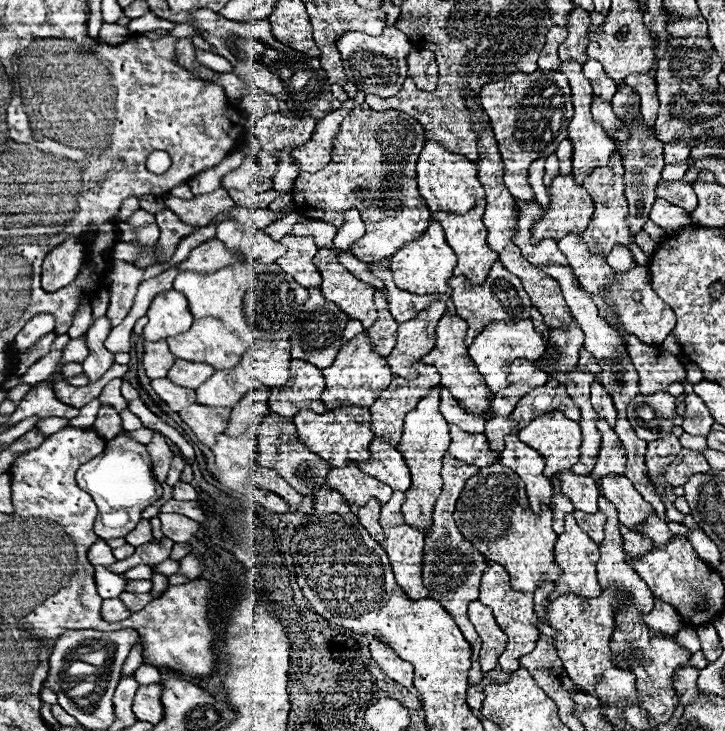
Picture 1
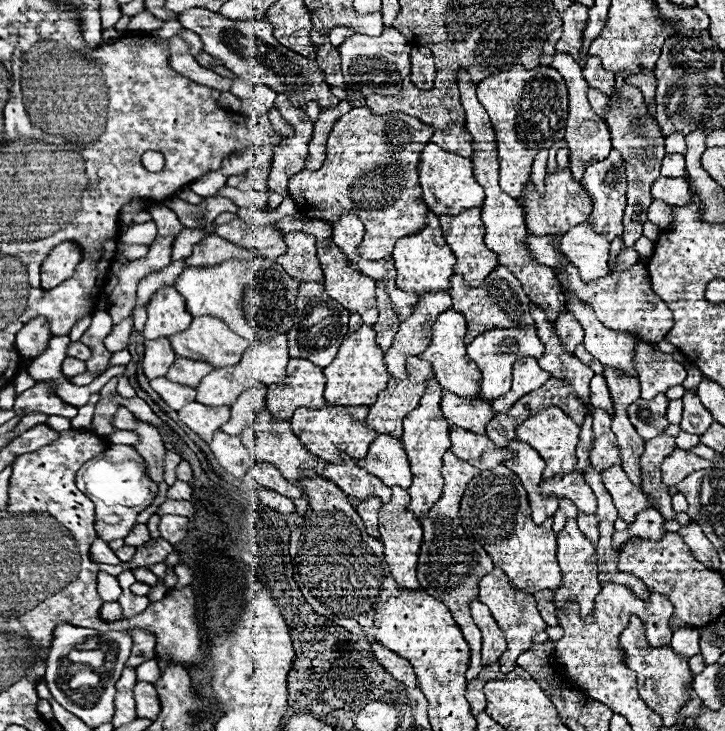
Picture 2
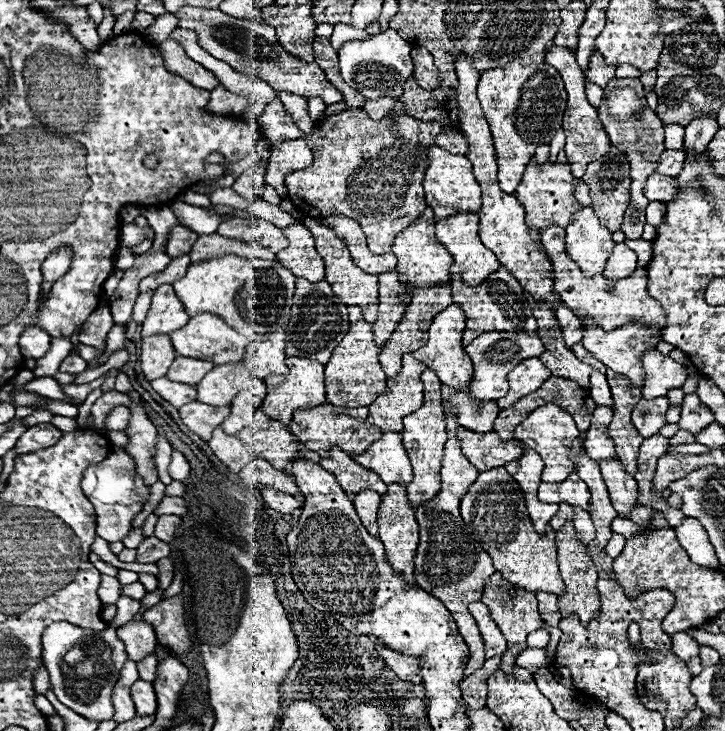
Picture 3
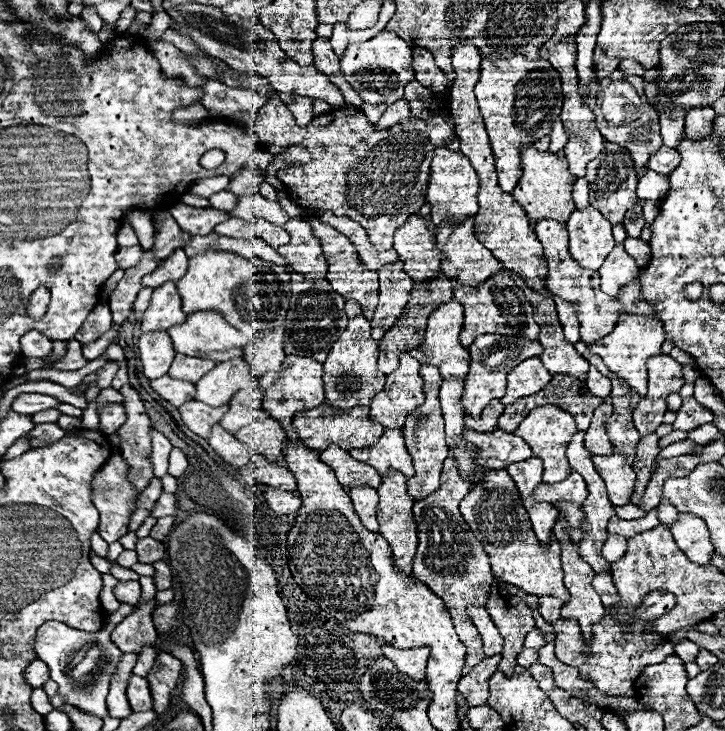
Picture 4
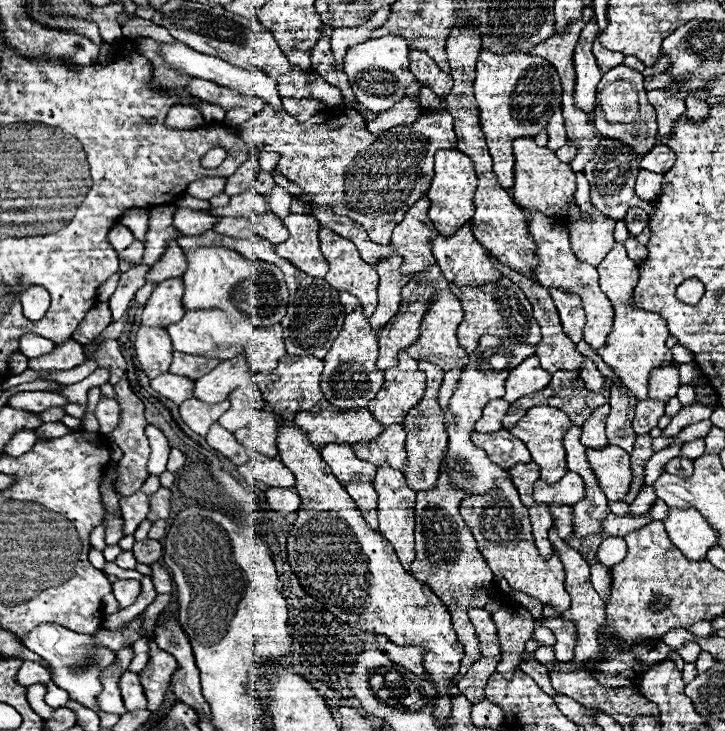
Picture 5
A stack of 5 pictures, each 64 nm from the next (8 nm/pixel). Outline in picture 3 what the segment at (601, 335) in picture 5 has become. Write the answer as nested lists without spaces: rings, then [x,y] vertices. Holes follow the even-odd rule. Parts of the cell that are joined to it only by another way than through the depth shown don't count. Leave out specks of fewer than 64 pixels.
[[[550,226],[550,228],[542,230],[540,234],[542,234],[542,244],[544,244],[544,248],[552,260],[554,290],[562,296],[562,302],[566,306],[570,306],[572,310],[580,308],[580,312],[588,312],[588,316],[594,318],[598,322],[598,326],[602,326],[602,330],[616,330],[616,328],[626,326],[630,322],[644,324],[654,334],[660,334],[664,330],[666,310],[662,308],[662,304],[658,300],[654,300],[648,294],[648,282],[644,278],[644,272],[646,272],[644,266],[638,266],[628,278],[622,278],[618,282],[618,286],[610,292],[608,280],[604,276],[594,276],[594,278],[582,276],[582,272],[578,270],[578,264],[568,258],[568,254],[564,252],[564,228]]]

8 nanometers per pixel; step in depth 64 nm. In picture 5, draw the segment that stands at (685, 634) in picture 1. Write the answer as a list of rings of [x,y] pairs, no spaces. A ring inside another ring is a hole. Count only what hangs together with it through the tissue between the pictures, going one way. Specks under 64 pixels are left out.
[[[686,642],[686,646],[678,648],[676,650],[684,662],[696,662],[698,660],[698,654],[700,654],[700,646],[694,644],[694,642]]]

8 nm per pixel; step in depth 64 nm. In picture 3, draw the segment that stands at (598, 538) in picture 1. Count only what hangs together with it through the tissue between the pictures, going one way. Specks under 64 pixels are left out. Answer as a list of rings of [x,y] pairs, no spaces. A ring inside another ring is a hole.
[[[574,508],[574,510],[576,510],[574,520],[572,520],[574,528],[576,528],[580,540],[590,544],[594,540],[594,522],[592,522],[592,518],[590,518],[590,514],[586,510],[578,510],[578,508]]]

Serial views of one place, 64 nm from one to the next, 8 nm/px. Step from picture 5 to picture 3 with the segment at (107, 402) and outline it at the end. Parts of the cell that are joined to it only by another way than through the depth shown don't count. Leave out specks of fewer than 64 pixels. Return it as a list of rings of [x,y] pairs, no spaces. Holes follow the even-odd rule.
[[[116,406],[106,418],[106,430],[126,430],[130,422],[130,410],[126,406]]]

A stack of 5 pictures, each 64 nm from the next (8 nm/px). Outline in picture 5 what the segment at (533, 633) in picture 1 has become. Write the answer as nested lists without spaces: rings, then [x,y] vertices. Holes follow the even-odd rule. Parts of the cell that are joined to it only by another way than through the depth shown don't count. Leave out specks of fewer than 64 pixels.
[[[518,606],[510,610],[504,608],[496,610],[492,614],[492,620],[498,628],[500,654],[502,654],[502,660],[498,662],[498,672],[510,676],[514,668],[520,664],[526,642],[532,638],[534,618],[524,606]]]

